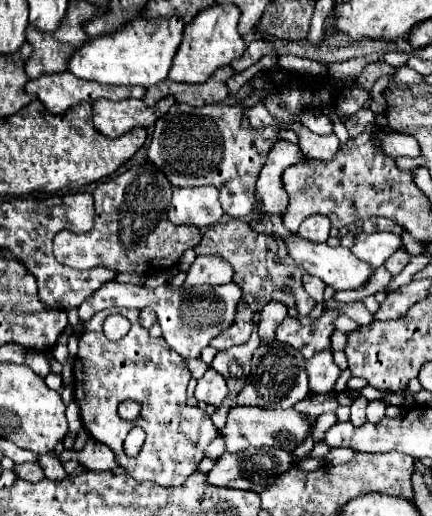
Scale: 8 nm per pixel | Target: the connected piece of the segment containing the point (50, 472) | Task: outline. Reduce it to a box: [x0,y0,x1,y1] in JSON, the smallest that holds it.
[36,453,68,481]

